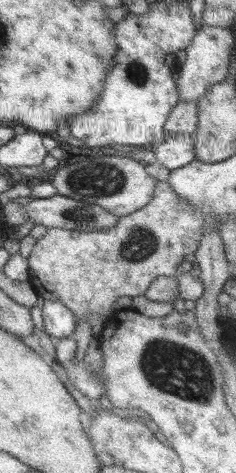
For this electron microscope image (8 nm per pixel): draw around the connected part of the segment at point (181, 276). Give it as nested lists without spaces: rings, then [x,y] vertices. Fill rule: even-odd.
[[[161,181],[156,184],[154,195],[142,209],[120,216],[112,227],[83,232],[48,227],[44,236],[37,239],[27,258],[30,268],[29,282],[40,297],[65,305],[74,314],[77,322],[90,316],[92,337],[98,339],[107,318],[115,312],[114,304],[123,296],[129,300],[137,295],[145,295],[156,277],[175,277],[178,280],[179,297],[183,300],[198,300],[202,297],[205,290],[202,280],[194,277],[191,271],[182,272],[177,269],[179,263],[184,261],[184,255],[198,249],[204,225],[203,213],[189,201],[178,197],[167,181]]]

